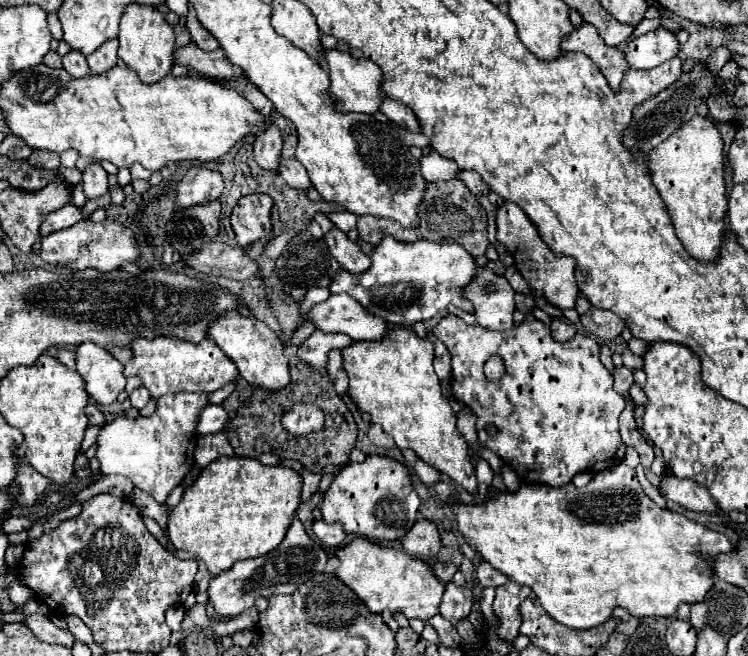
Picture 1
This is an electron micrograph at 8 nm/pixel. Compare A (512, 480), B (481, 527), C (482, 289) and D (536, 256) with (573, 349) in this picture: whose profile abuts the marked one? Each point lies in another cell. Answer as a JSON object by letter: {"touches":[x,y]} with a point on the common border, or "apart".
{"A":{"touches":[514,471]},"B":{"touches":[546,483]},"C":{"touches":[494,330]},"D":"apart"}

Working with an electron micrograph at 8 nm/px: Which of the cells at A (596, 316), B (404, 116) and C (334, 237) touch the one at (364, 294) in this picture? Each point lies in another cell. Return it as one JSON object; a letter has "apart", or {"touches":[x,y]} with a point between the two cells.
{"A":"apart","B":"apart","C":{"touches":[362,271]}}

